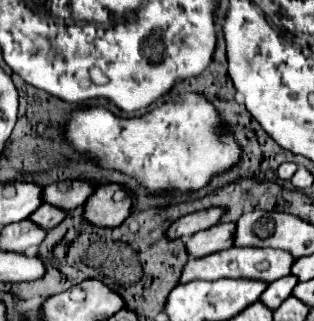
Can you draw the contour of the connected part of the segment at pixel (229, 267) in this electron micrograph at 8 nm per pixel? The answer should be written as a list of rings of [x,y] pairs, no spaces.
[[[228,248],[208,254],[200,260],[190,258],[182,270],[180,284],[192,280],[220,280],[220,278],[250,278],[270,284],[282,276],[288,276],[292,264],[294,260],[292,256],[288,256],[288,252],[276,252],[274,248]]]

